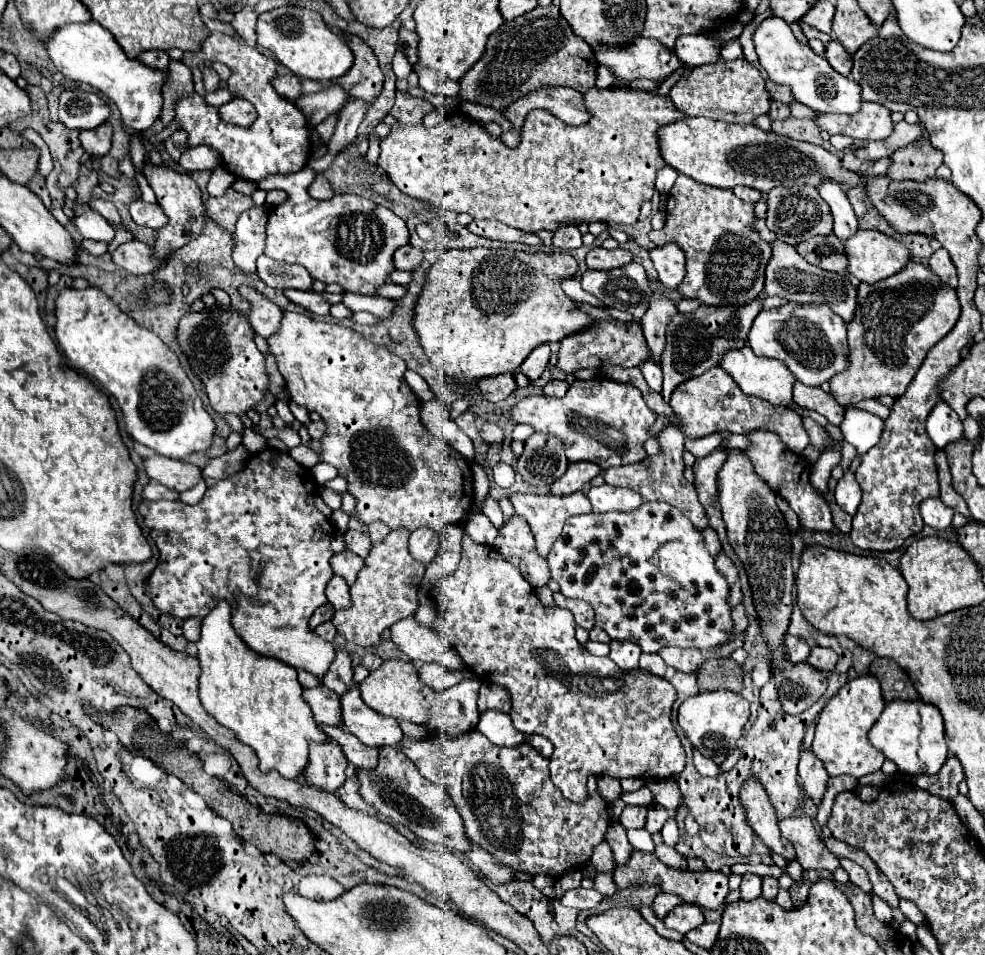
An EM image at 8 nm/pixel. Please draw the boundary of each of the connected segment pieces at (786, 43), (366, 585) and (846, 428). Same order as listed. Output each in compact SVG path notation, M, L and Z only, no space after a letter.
M776 16L764 18L752 36L756 54L764 70L768 72L768 78L778 84L788 84L792 88L792 94L796 102L802 102L804 106L810 106L812 110L818 112L832 112L832 114L856 114L862 106L862 96L860 96L860 86L836 70L818 54L812 52L810 46L800 44L794 38L792 28Z
M392 530L382 542L374 544L364 560L364 568L358 572L356 582L350 586L352 606L348 610L336 610L332 622L344 638L356 646L376 646L384 630L394 622L408 618L418 608L418 588L424 576L424 564L416 562L408 550L410 530Z
M848 408L844 422L840 424L840 430L848 438L848 444L856 448L856 458L850 465L850 470L855 473L866 450L880 442L880 436L884 432L884 420L868 410Z

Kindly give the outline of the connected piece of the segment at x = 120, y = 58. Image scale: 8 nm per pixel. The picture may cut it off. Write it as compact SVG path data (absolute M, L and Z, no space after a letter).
M98 22L68 24L54 32L46 42L46 50L54 66L74 82L86 82L106 94L120 110L122 122L134 132L146 132L160 116L162 86L168 80L168 70L152 70L140 60L130 60L114 36Z

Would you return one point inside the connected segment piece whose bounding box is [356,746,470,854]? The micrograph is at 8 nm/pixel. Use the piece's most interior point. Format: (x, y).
(397, 790)

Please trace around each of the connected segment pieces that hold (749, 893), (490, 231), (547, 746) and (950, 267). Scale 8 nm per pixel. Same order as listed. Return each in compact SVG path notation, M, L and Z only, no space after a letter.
M744 874L742 876L742 884L740 884L740 896L742 900L754 900L760 896L760 886L762 886L762 878L756 874Z
M474 220L468 224L468 228L484 238L492 238L492 240L502 240L502 242L524 242L524 244L532 244L532 246L540 246L542 240L536 234L528 234L510 226L504 226L498 220Z
M532 736L530 744L532 744L544 758L550 758L550 756L552 756L552 742L546 740L544 736Z
M940 248L940 250L936 250L932 256L930 256L930 268L942 278L942 282L944 284L948 284L948 286L952 286L952 288L956 288L956 280L958 280L958 274L956 274L956 266L952 264L952 260L950 260L950 254L944 250L944 248Z

